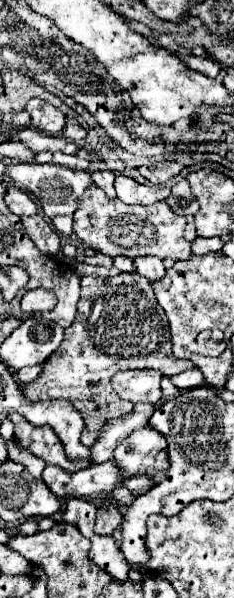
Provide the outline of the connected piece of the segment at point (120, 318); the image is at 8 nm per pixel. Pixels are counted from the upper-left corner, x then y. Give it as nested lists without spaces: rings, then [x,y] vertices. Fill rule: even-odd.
[[[137,272],[103,280],[87,276],[87,292],[81,292],[77,318],[69,328],[65,328],[63,344],[47,362],[43,376],[21,388],[31,402],[51,398],[69,400],[85,418],[81,442],[91,448],[109,420],[121,418],[132,411],[133,403],[121,400],[113,392],[109,380],[117,370],[135,368],[155,368],[165,376],[175,376],[187,368],[193,368],[193,364],[173,356],[167,318],[163,308],[157,304],[147,278]]]

